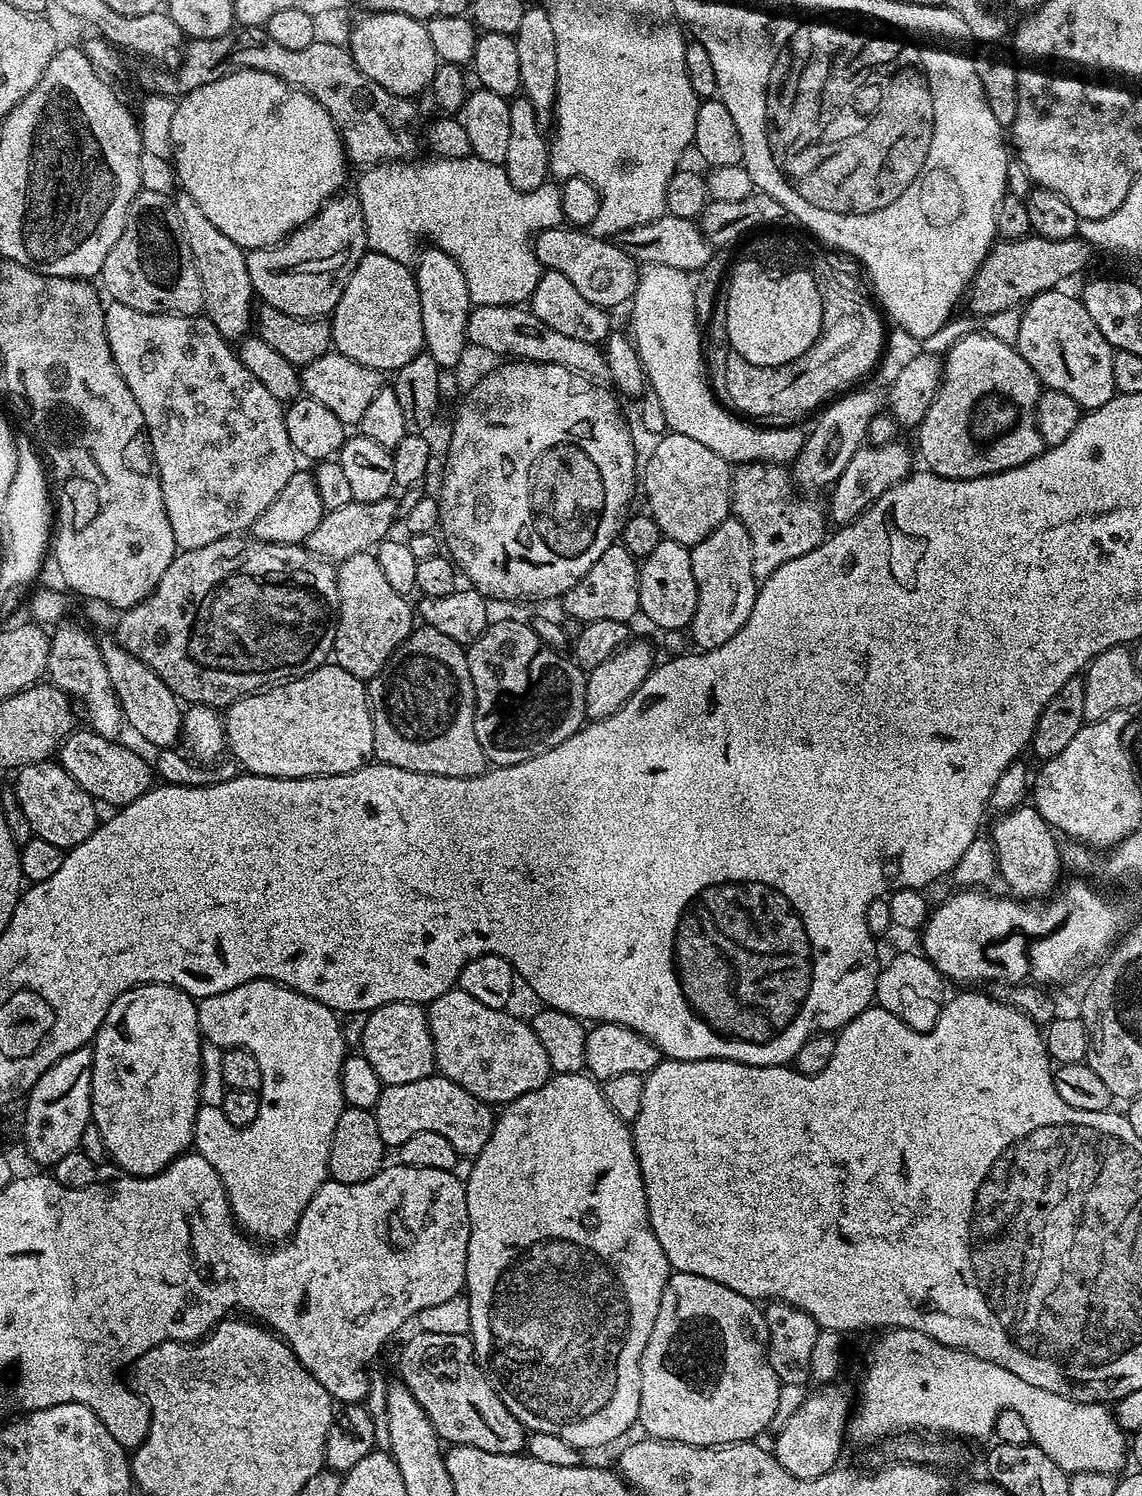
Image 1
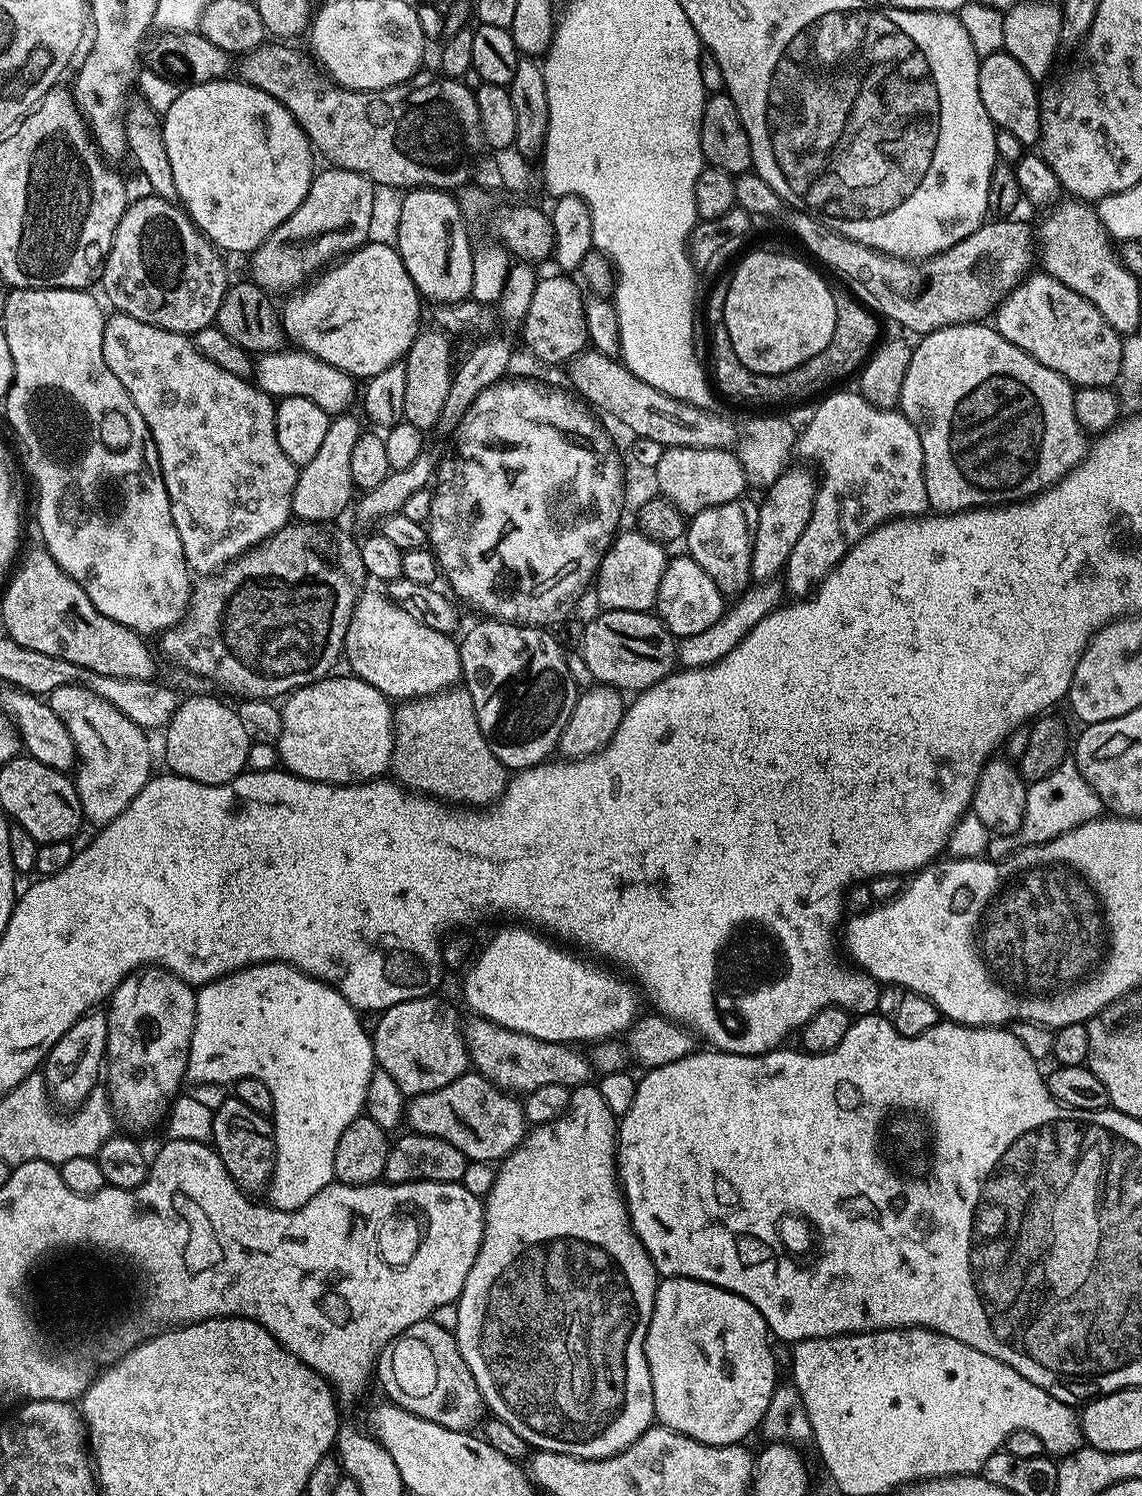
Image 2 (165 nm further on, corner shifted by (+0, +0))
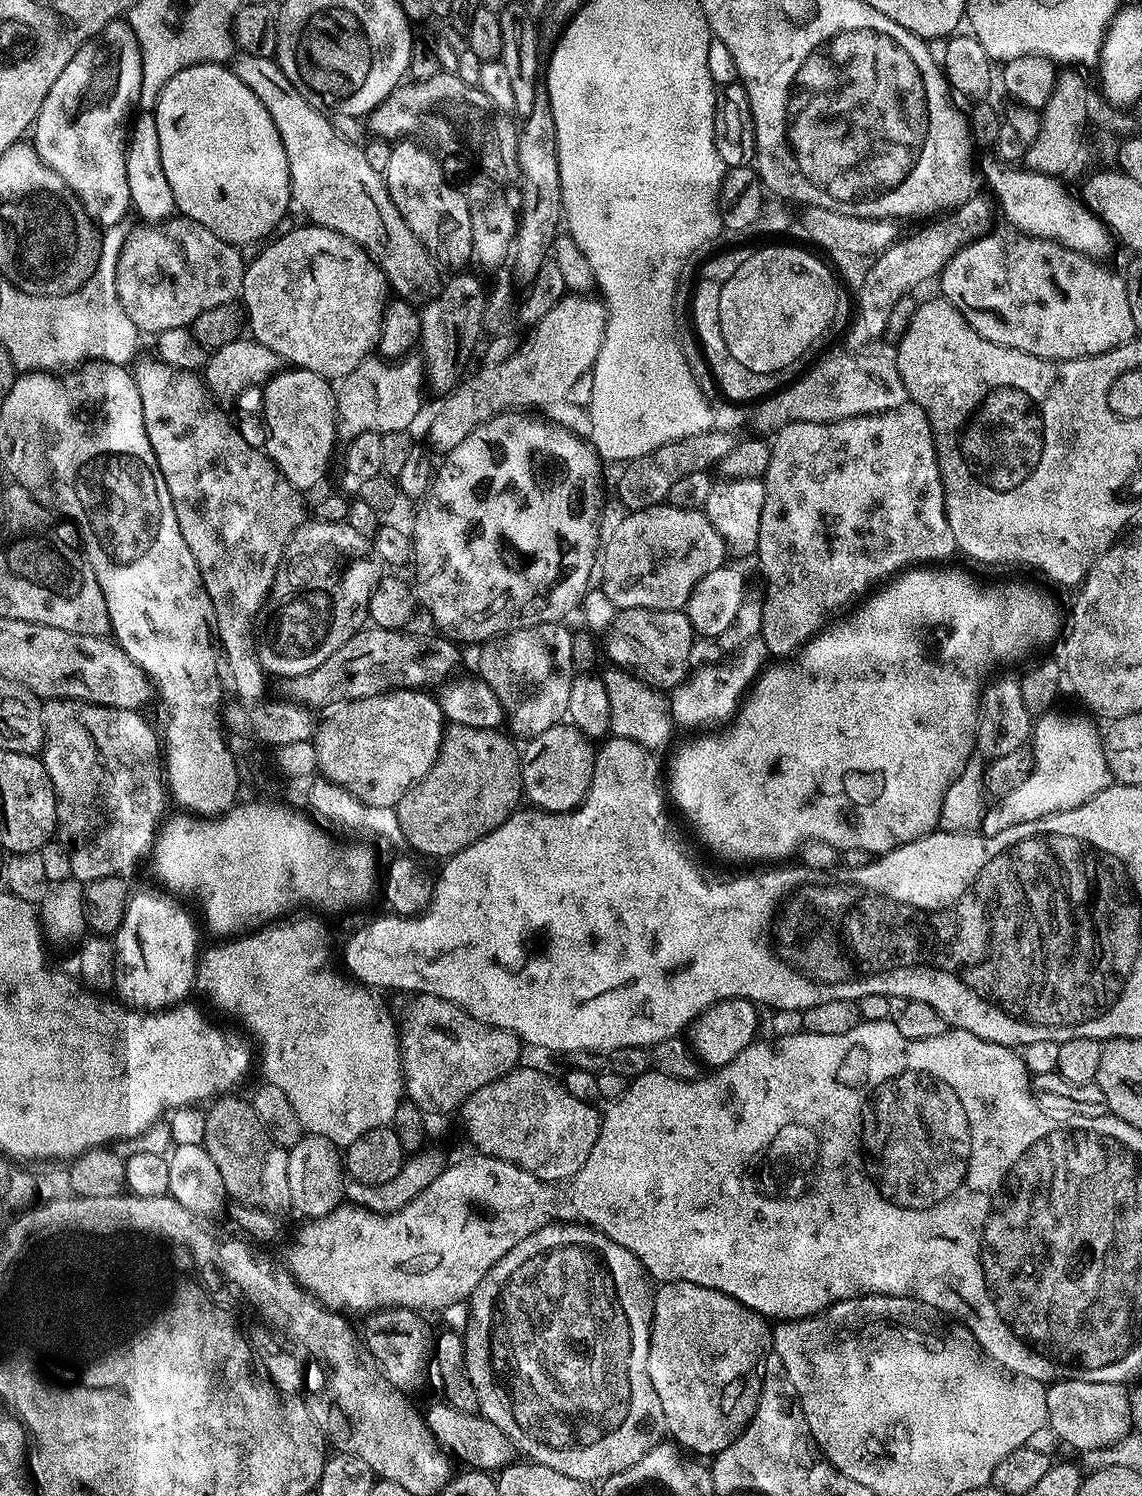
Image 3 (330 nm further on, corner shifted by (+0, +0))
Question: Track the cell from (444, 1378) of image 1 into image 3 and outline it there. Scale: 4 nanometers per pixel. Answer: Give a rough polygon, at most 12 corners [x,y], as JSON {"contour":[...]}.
{"contour":[[387,1308],[362,1339],[382,1374],[413,1394],[428,1380],[434,1332],[410,1308]]}

